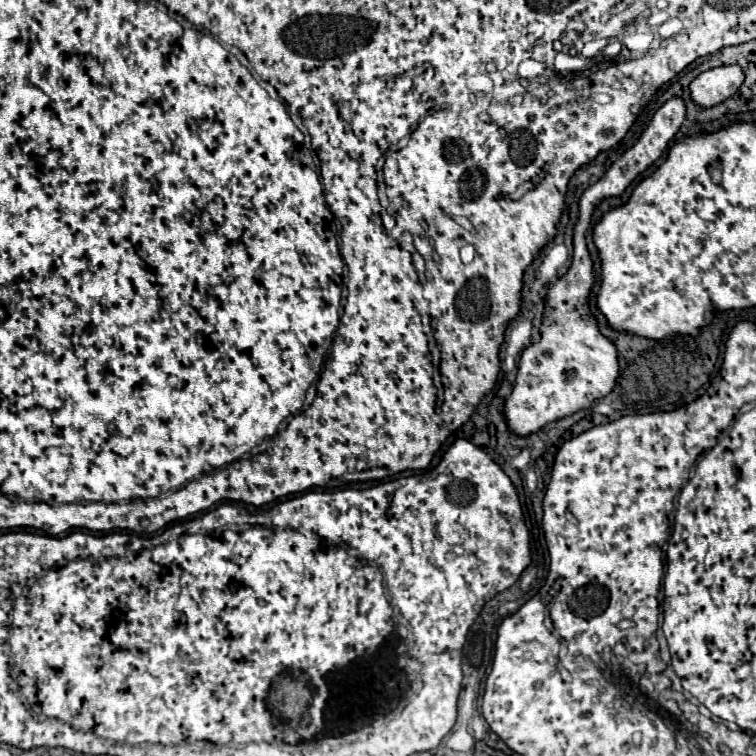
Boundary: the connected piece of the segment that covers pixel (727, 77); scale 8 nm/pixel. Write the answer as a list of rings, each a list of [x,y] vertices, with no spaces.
[[[738,64],[720,66],[702,72],[690,82],[690,98],[700,108],[712,108],[730,98],[744,82],[744,72]]]

